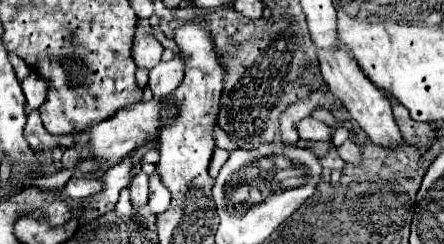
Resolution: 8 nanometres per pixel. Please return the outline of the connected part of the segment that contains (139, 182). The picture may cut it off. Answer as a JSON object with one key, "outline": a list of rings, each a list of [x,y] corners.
{"outline":[[[142,171],[140,175],[132,177],[132,179],[130,179],[130,185],[128,185],[128,191],[130,191],[130,201],[132,201],[134,209],[146,207],[146,203],[148,203],[148,193],[150,193],[148,175]]]}

